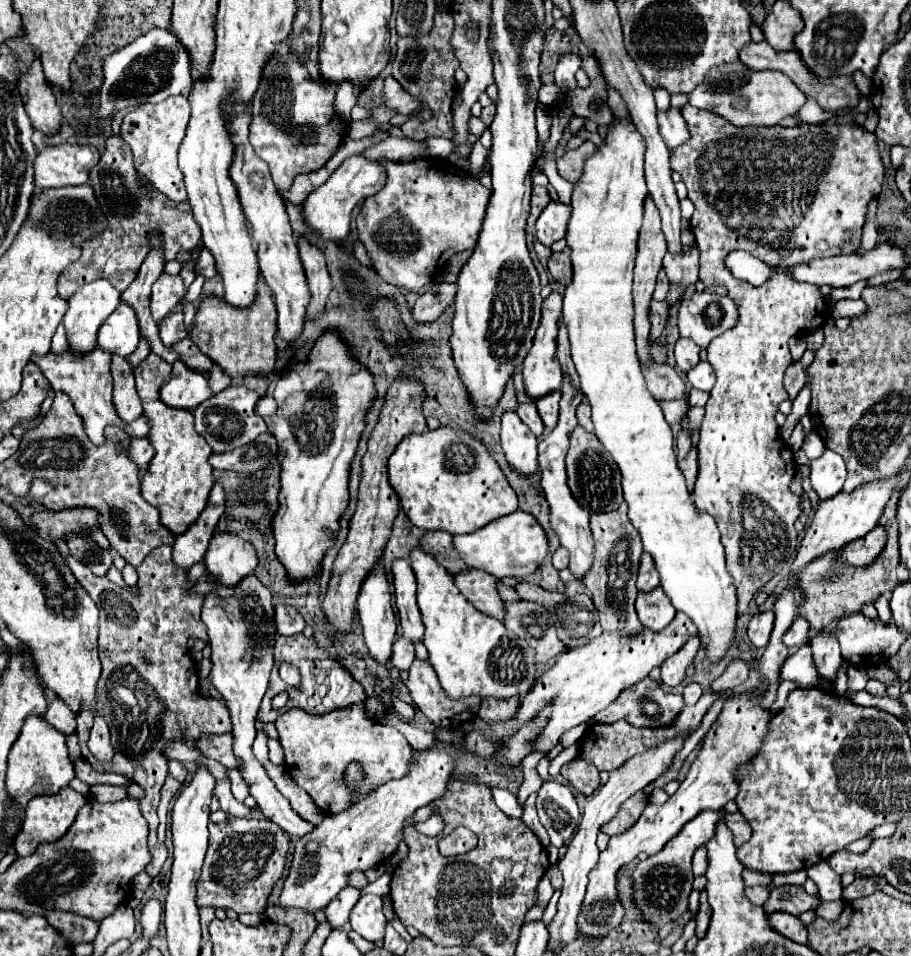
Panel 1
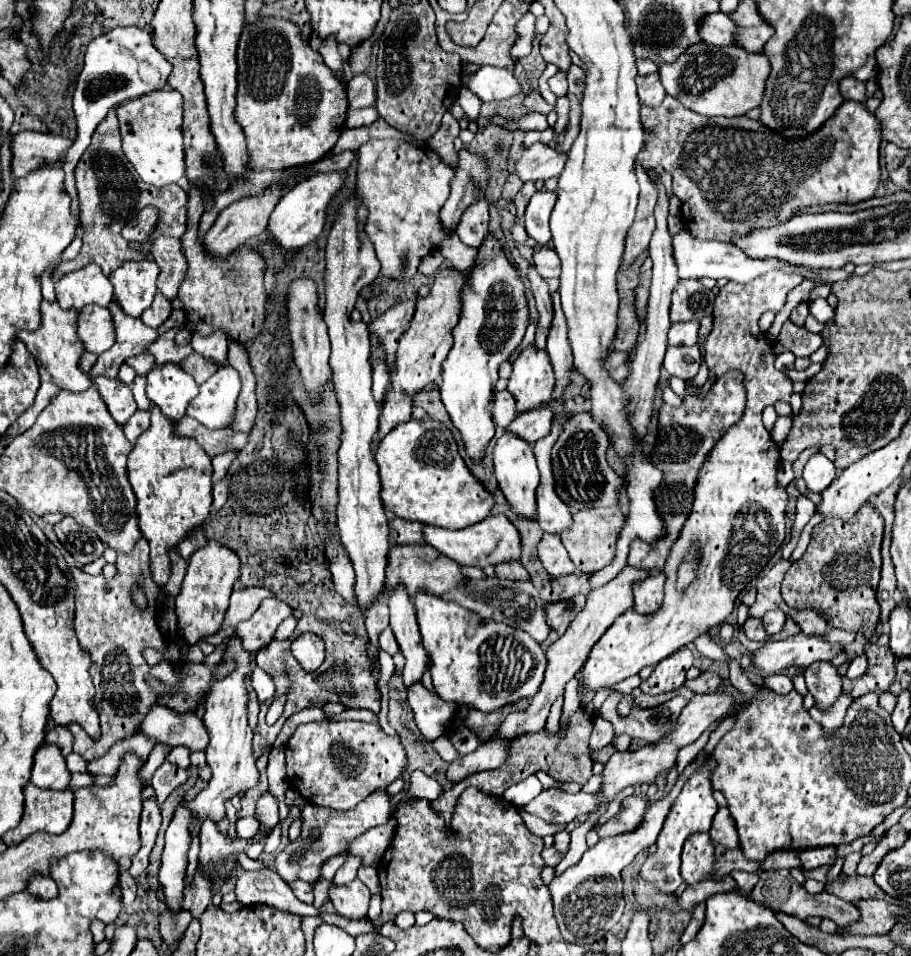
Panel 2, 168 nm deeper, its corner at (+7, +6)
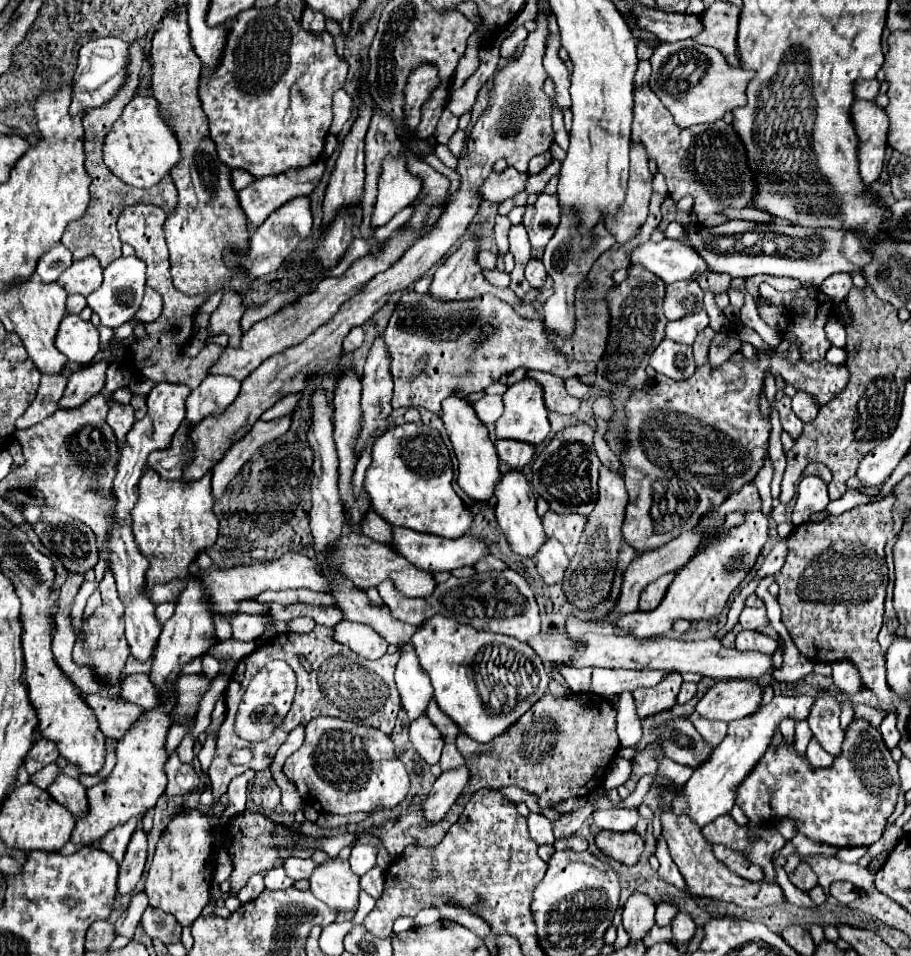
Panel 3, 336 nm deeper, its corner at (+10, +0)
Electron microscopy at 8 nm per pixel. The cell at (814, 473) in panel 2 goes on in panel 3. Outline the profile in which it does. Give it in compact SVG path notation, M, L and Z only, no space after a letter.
M813 475L803 477L803 481L799 483L797 489L797 503L793 509L793 525L801 525L809 521L811 513L823 511L829 503L829 495L827 495L827 485Z

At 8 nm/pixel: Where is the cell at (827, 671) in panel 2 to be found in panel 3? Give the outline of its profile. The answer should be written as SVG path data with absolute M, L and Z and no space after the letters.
M823 691L815 695L815 703L811 707L811 715L807 719L813 737L819 741L819 745L831 755L841 755L841 743L843 743L843 731L839 727L839 703L837 697Z

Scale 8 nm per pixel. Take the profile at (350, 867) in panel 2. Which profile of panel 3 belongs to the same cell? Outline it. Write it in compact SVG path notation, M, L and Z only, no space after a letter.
M355 845L349 857L349 863L357 875L367 873L371 867L375 867L375 857L377 857L377 847L375 845Z

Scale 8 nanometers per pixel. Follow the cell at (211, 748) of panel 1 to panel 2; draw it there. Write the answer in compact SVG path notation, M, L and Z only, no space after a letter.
M154 705L144 717L140 731L170 747L184 745L190 751L204 751L210 743L208 729L196 713L178 713L164 705Z

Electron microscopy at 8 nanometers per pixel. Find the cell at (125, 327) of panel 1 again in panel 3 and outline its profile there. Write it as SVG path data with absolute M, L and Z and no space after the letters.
M67 315L55 335L55 347L69 361L85 365L99 351L99 331L91 321L83 321L79 315Z

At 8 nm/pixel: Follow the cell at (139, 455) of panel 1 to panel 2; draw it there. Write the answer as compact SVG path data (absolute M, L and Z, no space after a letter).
M136 411L128 423L124 425L124 433L130 443L136 443L136 439L150 429L150 413L148 411Z

